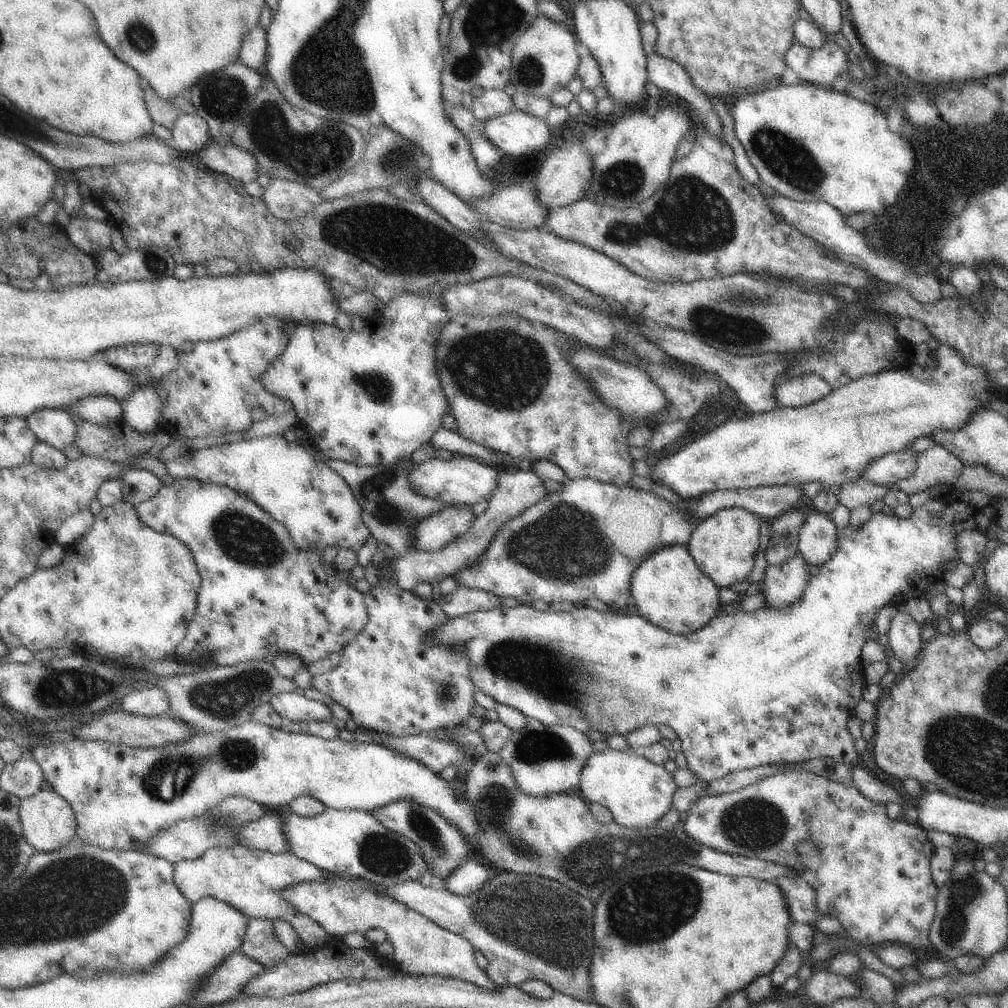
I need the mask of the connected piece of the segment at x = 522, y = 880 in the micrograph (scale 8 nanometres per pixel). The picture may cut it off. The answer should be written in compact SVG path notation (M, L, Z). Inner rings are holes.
M498 871L480 890L468 896L452 894L442 888L425 888L420 882L406 880L396 886L374 884L378 894L386 894L394 900L404 902L418 914L436 922L452 932L463 936L478 952L488 960L484 974L498 986L522 986L526 980L541 980L554 991L572 996L582 1002L595 1004L592 1000L592 918L596 904L592 899L582 896L564 884L536 875L518 874L517 872Z

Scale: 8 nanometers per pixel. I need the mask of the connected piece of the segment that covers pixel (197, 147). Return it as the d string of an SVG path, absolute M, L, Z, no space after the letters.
M184 114L175 122L171 132L172 146L182 154L196 155L212 141L207 122L197 114Z

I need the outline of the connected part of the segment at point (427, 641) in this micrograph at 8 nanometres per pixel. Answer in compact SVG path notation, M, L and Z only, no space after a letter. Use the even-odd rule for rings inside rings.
M386 580L386 582L380 586L376 586L370 590L370 592L364 595L364 604L368 608L368 622L364 626L364 630L344 646L342 654L340 655L339 667L336 667L324 674L312 675L312 686L319 690L320 692L326 694L330 697L332 701L340 704L346 710L348 710L352 720L356 726L362 726L366 730L374 730L375 732L380 732L388 734L396 738L406 738L407 736L430 734L430 731L439 730L440 728L451 728L460 724L460 722L466 721L467 718L473 714L474 706L476 702L474 701L474 692L477 688L472 684L472 678L470 678L470 658L468 658L468 650L466 646L455 646L452 648L450 644L436 644L430 636L430 632L434 632L438 626L446 624L448 622L448 617L444 614L444 611L440 608L440 605L436 604L435 601L431 600L421 600L419 597L414 596L411 591L402 590L397 587L395 583Z

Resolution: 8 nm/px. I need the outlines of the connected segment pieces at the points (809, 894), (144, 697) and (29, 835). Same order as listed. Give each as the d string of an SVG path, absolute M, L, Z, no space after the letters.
M801 876L798 878L778 878L775 880L778 888L782 888L784 898L788 900L788 910L794 922L816 926L816 922L822 917L816 908L816 890Z
M154 686L137 688L134 692L130 692L126 698L122 698L122 702L118 703L118 706L128 714L148 716L148 718L171 712L168 694L163 689Z
M43 786L36 794L21 799L20 822L28 844L40 852L58 850L76 842L76 818L72 806L50 787Z

